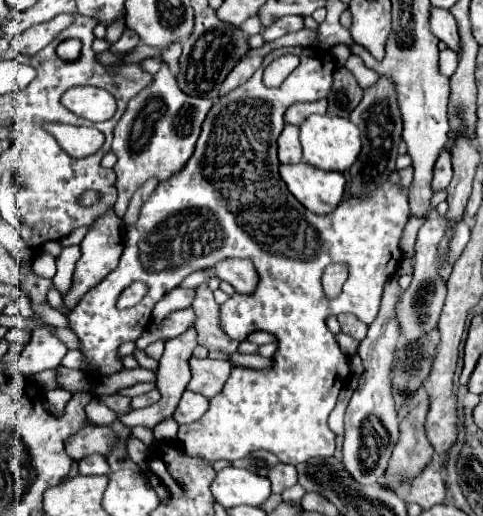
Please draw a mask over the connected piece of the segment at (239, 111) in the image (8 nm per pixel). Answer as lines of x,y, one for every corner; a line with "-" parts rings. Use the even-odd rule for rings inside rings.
284,47
284,49
276,49
276,51
272,51
272,53
264,59
264,63
262,63
262,67
252,75
252,79
250,79
248,83
240,85
238,89
230,91
228,95
220,97
220,99
214,103
214,107
212,107
210,113
206,115
206,121
204,121
204,125
202,125
202,133
200,133
200,137
198,137
198,143
196,143
196,149
194,149
192,157
188,159
188,165
184,165
184,169
180,169
180,173
174,173
168,181
160,181
160,183
158,183
158,187
154,189
152,197
148,197
148,201
140,207
140,217
138,217
136,225
132,225
132,227
126,229
126,235
124,235
124,253
122,253
122,257
120,257
120,265
118,265
108,277
104,277
104,281
100,281
94,289
90,289
90,291
80,299
80,303
78,303
78,305
68,313
68,317
66,317
70,329
72,329
72,331
76,333
76,337
80,339
80,351
82,351
82,355
84,355
84,361
86,361
92,369
96,369
96,371
100,373
98,377
108,377
108,375
114,375
114,373
122,371
122,367
124,367
124,365
122,365
122,359
118,357
118,347
120,347
122,343
126,343
126,341
136,341
136,339
142,335
142,331
144,331
144,329
148,327
148,323
150,323
152,307
164,297
164,293
168,293
170,289
178,287
178,285
182,283
184,277
188,277
188,275
194,273
194,271
200,271
200,269
206,269
206,267
214,267
214,263
218,263
218,261
222,261
222,259
226,259
226,257
242,257
242,259
250,259
252,263
256,263
256,271
258,271
258,277
260,277
256,291
249,295
234,293
225,303
220,305
220,327
222,327
224,333
226,333
228,337
232,337
234,341
244,341
244,339
246,339
250,333
254,333
254,331
268,331
268,333
274,333
274,337
278,339
278,349
276,349
276,353
274,353
274,357
272,357
272,365
266,367
266,369
254,369
241,366
233,367
230,377
228,377
228,381
226,381
228,385
224,385
224,389
222,389
214,399
210,399
210,409
204,413
204,417
198,419
198,421
192,423
192,425
182,425
182,427
180,427
180,431
178,431
178,443
182,445
184,453
192,455
192,457
200,457
200,459
208,461
210,465
214,465
214,463
220,461
220,459
236,461
236,459
248,457
248,453
254,453
254,451
260,451
260,449
274,453
282,463
290,463
290,465
304,463
304,461
308,461
308,459
312,459
312,457
332,457
332,455
334,455
336,435
334,435
334,433
330,431
330,427
328,427
328,415
330,415
330,411
332,411
334,405
336,405
338,393
342,391
342,387
348,385
348,381
350,381
350,377
352,377
352,367
350,367
350,359
340,351
334,333
326,327
326,317
328,317
328,315
336,315
336,313
354,313
354,315
360,317
360,321
364,321
364,323
372,323
372,321
376,319
378,309
380,309
380,297
382,297
382,291
384,291
384,283
386,283
388,277
392,277
392,275
396,273
396,269
400,267
400,247
398,247
398,243
400,243
402,231
404,231
404,227
406,227
406,223
408,223
408,217
410,217
406,189
402,189
400,185
392,185
390,181
386,181
386,185
380,185
380,189
376,189
376,193
368,193
368,195
344,199
344,201
338,205
338,209
336,209
334,213
330,213
330,215
316,215
316,213
308,211
306,207
302,207
302,203
288,191
286,183
282,181
282,177
280,177
280,173
278,173
280,161
278,161
278,155
276,155
276,149
278,149
276,141
278,141
278,137
280,137
280,133
282,133
282,129
284,129
284,119
282,119
282,117
284,117
284,113
286,113
286,109
288,109
290,105
294,105
294,103
312,103
312,101
318,101
318,99
324,99
324,97
330,93
336,63
334,63
334,57
332,57
330,51
324,51
324,49
318,49
318,51
316,51
316,47
312,47
312,49
308,49
308,47
-
286,53
296,55
296,57
300,59
300,65
288,75
288,79
286,79
280,87
276,87
276,89
264,87
264,83
262,83
264,63
272,63
274,57
280,57
280,55
286,55
-
330,263
346,263
346,265
348,265
348,279
346,279
346,283
344,283
344,293
340,293
340,297
338,297
338,299
332,299
332,301
324,297
322,283
320,283
322,273
324,273
326,265
330,265
-
132,281
144,281
144,283
150,287
150,291
146,293
146,297
144,297
136,307
130,307
130,309
120,311
120,309
116,309
116,299
118,299
118,295
122,293
122,289
126,289

